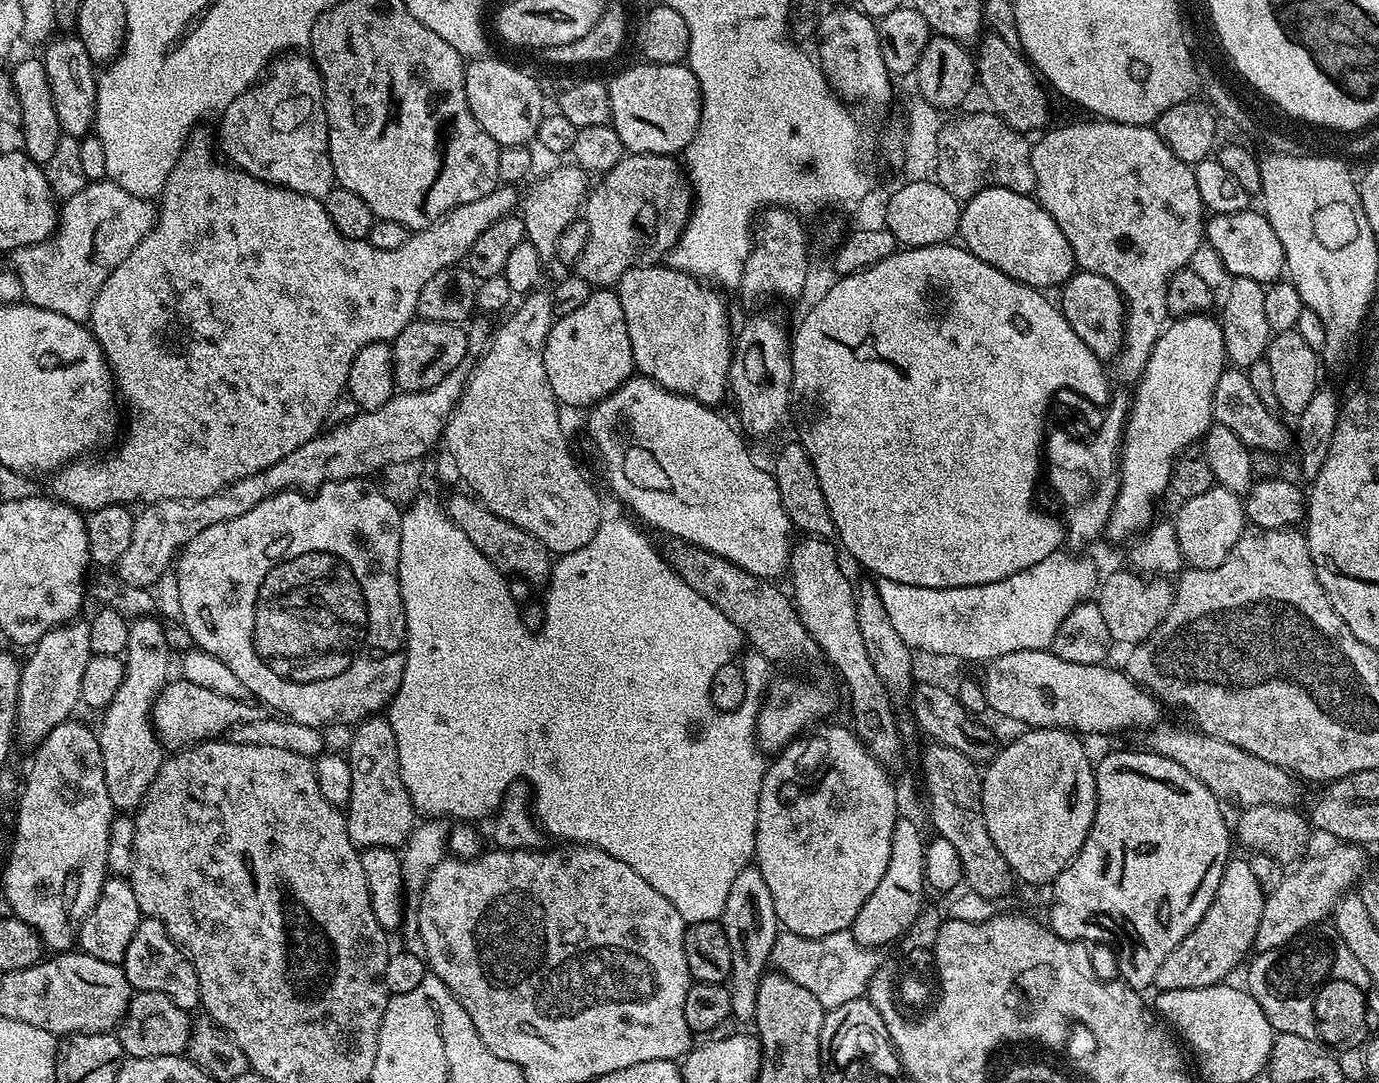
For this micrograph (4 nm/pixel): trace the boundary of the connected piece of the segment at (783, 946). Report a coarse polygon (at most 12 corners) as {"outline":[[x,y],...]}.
{"outline":[[785,931],[770,964],[827,1010],[861,999],[881,967],[851,931]]}

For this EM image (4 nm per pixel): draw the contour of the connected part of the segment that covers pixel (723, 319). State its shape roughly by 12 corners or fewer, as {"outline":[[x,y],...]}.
{"outline":[[671,266],[618,281],[635,371],[720,406],[734,332]]}

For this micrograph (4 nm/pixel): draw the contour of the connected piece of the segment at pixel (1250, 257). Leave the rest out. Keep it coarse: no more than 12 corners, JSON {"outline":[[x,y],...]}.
{"outline":[[1263,211],[1209,215],[1206,243],[1229,277],[1267,286],[1284,247]]}

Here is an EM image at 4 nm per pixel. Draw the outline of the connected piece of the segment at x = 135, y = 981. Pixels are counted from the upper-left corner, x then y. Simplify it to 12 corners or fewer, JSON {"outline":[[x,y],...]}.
{"outline":[[141,919],[122,967],[136,992],[201,1007],[198,974],[161,920]]}

